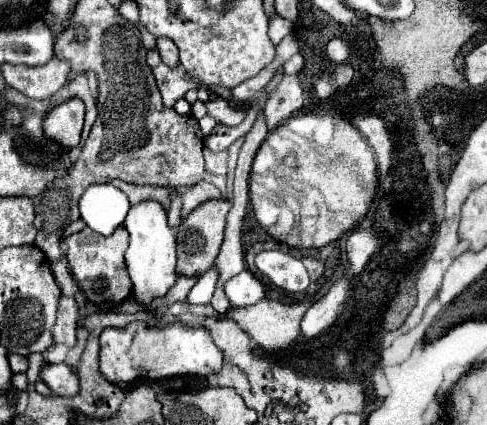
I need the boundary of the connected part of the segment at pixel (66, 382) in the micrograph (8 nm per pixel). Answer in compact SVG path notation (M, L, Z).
M48 364L40 378L58 396L76 396L80 390L78 374L68 364Z

